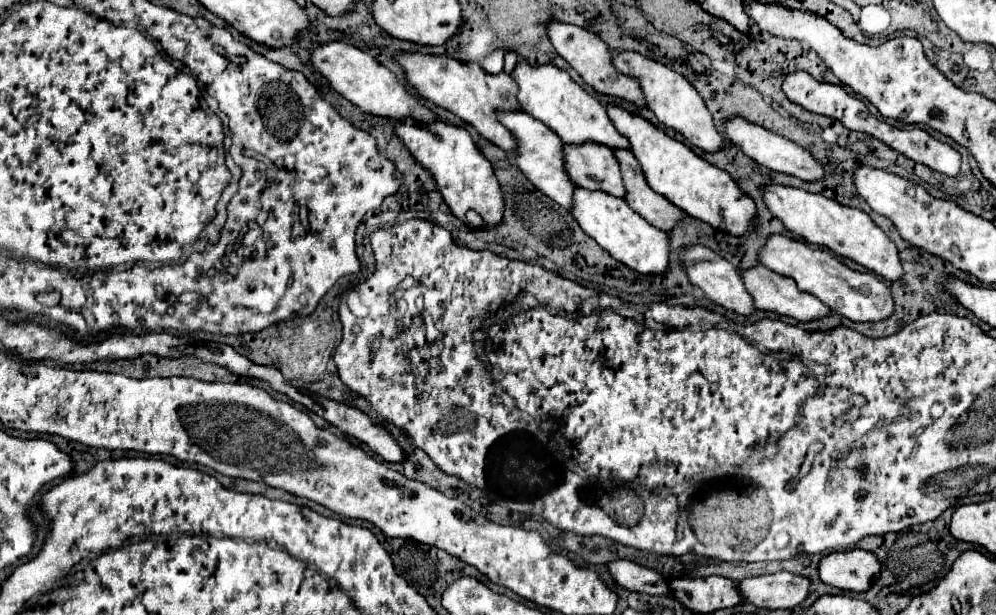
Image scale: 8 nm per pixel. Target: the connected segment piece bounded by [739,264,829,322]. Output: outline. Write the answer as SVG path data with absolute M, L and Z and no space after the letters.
M757 264L753 268L747 268L747 270L739 270L739 276L741 276L747 292L751 294L751 298L755 302L755 308L759 308L759 310L771 310L771 312L785 314L785 316L791 316L791 318L801 320L801 322L817 320L817 318L829 314L829 308L823 302L819 302L815 296L811 296L807 292L797 290L795 280L785 278L781 274L775 274L773 270L763 268L761 264Z

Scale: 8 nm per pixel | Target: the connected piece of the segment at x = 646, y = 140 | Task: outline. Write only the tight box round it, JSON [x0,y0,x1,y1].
[607,104,755,236]

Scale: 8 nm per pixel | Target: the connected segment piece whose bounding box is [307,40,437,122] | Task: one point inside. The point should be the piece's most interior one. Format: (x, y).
(351, 72)

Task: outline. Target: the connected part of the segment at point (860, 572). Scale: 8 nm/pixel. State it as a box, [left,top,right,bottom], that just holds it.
[819,550,879,592]

